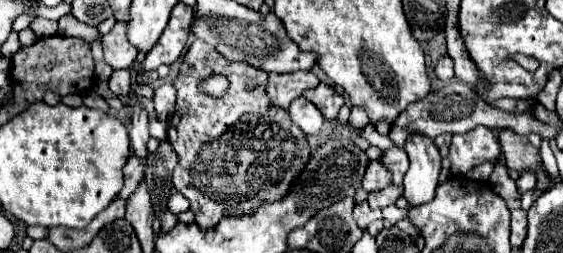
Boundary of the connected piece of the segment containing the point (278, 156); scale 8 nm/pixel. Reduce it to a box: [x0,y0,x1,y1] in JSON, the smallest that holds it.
[167,41,311,229]

